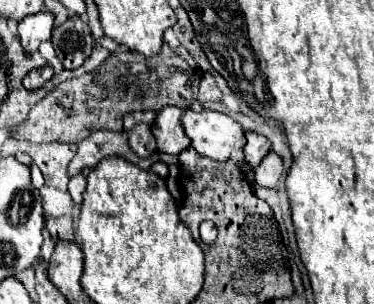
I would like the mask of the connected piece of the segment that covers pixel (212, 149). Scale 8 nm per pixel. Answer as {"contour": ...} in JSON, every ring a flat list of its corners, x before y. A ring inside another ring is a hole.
{"contour":[[187,109,181,117,181,123,187,137,191,139,191,145,203,157,227,161,233,151,243,149,245,145,241,125,229,115,215,111,195,113,193,109]]}

